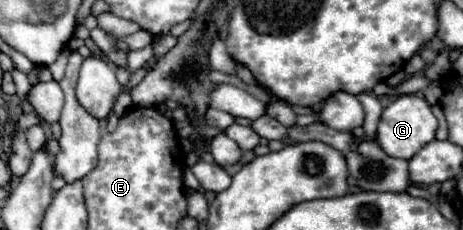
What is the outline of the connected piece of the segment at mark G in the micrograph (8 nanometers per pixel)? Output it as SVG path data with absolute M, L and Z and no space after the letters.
M405 94L383 110L377 128L377 142L385 154L393 158L411 160L425 144L429 144L429 140L435 140L435 132L437 132L437 118L433 116L429 102L417 94Z

